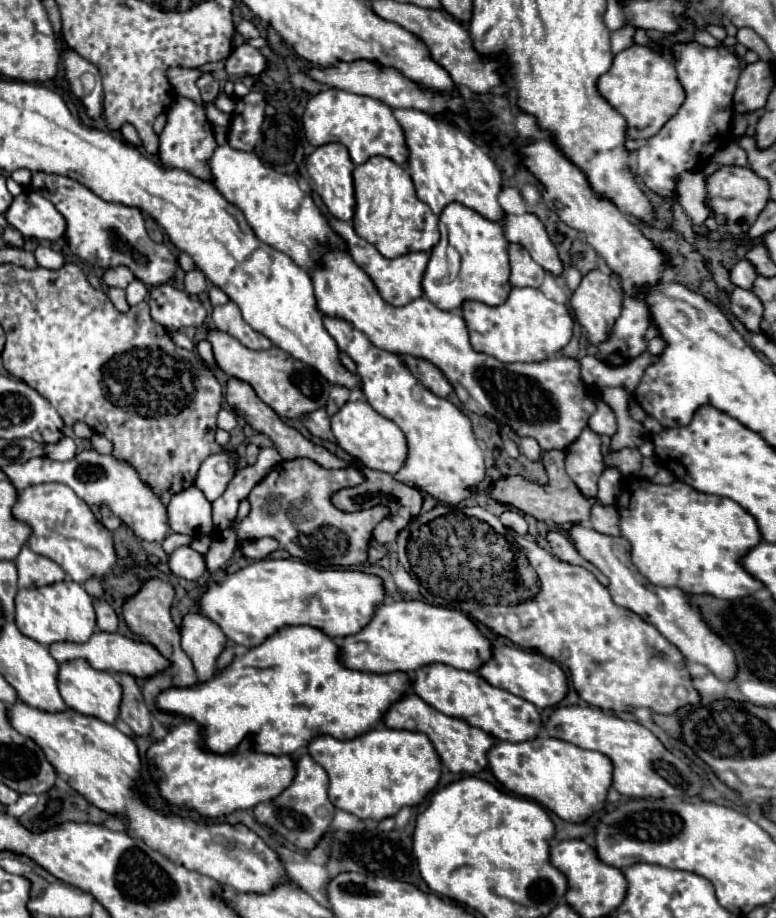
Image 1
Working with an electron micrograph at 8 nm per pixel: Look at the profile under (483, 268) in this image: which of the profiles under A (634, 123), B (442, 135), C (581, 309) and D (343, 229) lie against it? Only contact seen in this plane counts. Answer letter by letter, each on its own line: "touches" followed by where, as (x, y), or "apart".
A: apart
B: touches (472, 209)
C: apart
D: touches (424, 274)

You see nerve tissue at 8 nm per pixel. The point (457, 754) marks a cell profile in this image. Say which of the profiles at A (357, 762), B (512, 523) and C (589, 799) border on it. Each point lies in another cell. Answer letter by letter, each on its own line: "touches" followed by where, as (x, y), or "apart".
A: touches (422, 733)
B: apart
C: touches (487, 753)

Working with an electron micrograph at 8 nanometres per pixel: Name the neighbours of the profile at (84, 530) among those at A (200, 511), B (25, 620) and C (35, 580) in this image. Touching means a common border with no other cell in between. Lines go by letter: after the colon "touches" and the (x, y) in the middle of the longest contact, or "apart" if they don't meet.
A: apart
B: touches (74, 581)
C: touches (49, 558)

